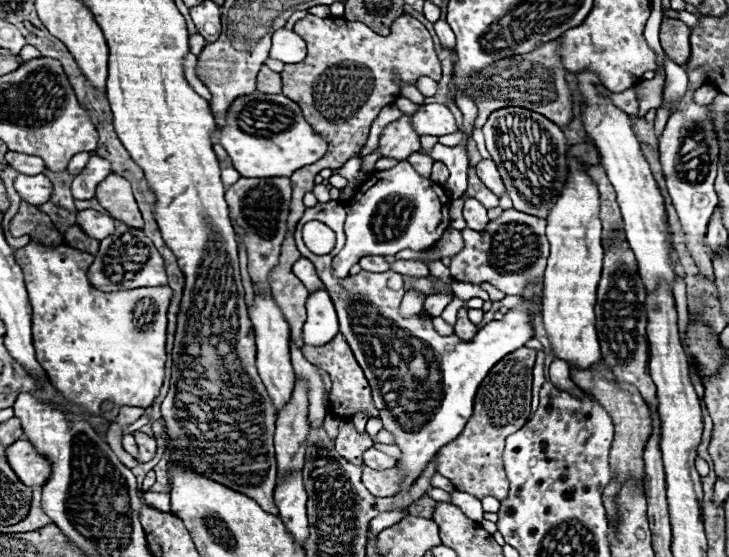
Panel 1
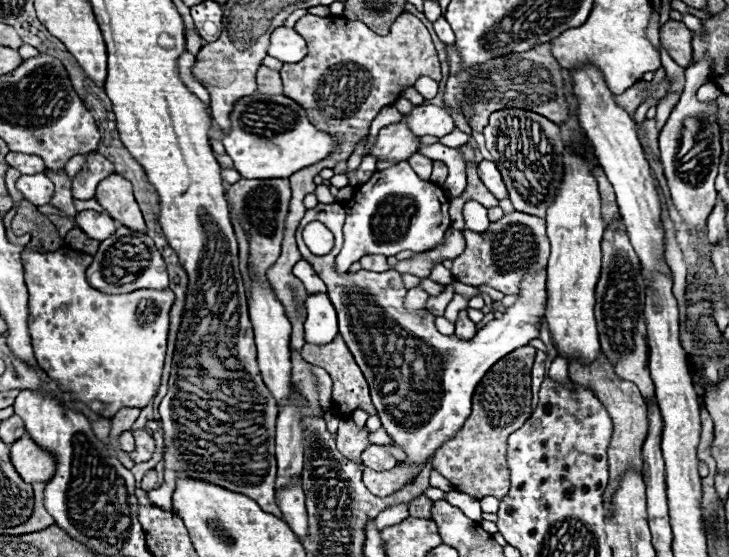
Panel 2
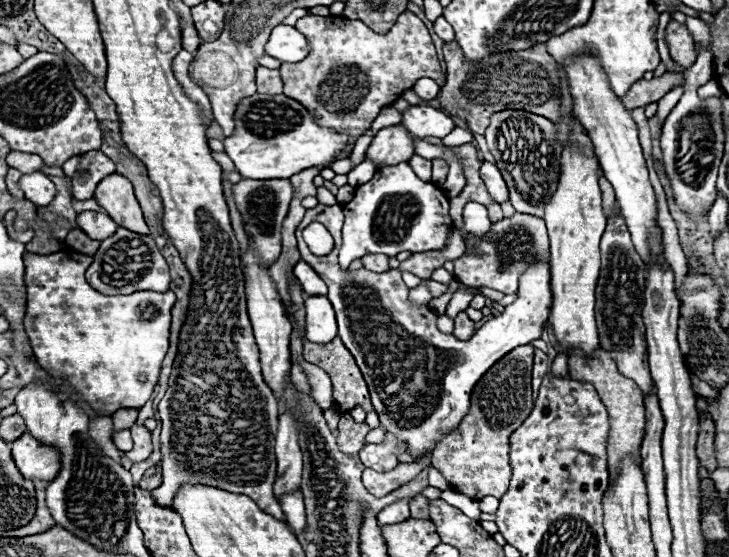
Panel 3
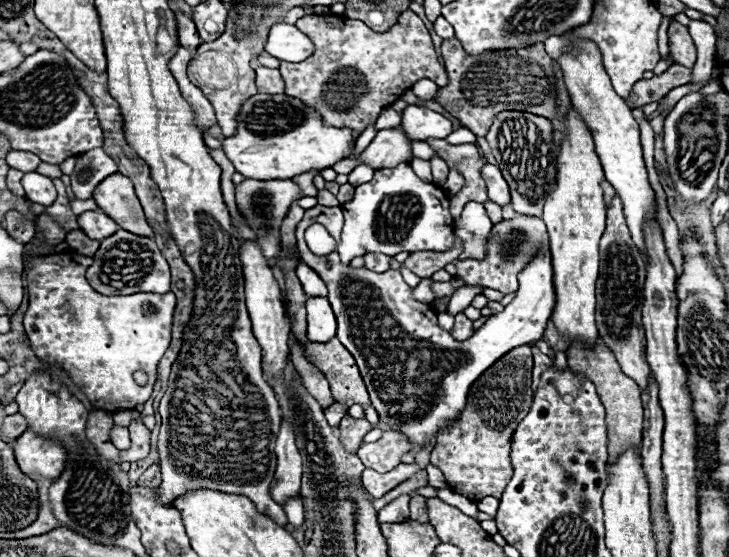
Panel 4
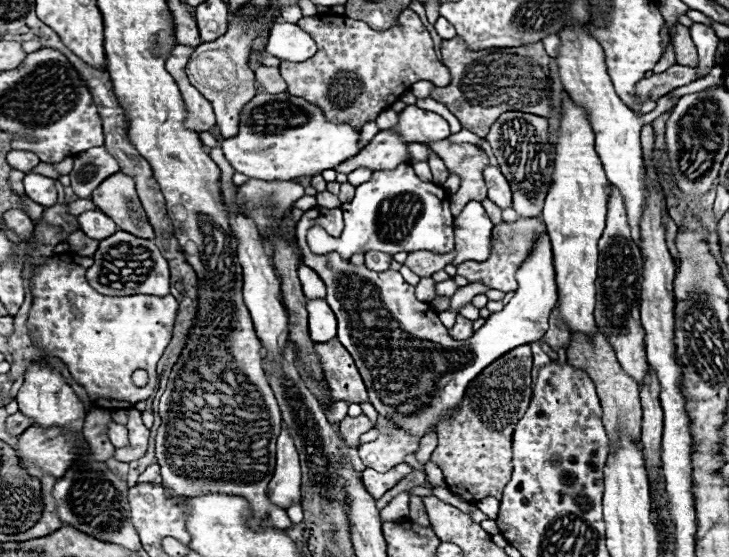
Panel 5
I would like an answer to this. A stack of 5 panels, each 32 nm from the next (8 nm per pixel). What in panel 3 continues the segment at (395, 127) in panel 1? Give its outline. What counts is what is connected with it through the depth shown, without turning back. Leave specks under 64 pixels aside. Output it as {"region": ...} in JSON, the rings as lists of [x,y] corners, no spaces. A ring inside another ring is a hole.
{"region":[[[402,124],[382,128],[366,150],[366,158],[370,158],[376,166],[394,166],[398,162],[408,162],[414,154],[414,140],[416,138],[410,138],[410,132]]]}

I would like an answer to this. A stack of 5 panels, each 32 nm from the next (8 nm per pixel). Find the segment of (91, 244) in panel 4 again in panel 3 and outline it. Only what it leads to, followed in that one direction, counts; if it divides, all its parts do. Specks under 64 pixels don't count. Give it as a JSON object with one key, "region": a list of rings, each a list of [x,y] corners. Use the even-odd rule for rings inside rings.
{"region":[[[78,228],[70,230],[64,242],[66,242],[68,248],[72,248],[72,250],[76,250],[76,252],[82,252],[82,254],[86,254],[86,256],[94,256],[96,250],[98,250],[98,246],[100,246],[100,242],[94,242],[92,238],[88,238],[88,236],[86,236],[82,230],[78,230]]]}

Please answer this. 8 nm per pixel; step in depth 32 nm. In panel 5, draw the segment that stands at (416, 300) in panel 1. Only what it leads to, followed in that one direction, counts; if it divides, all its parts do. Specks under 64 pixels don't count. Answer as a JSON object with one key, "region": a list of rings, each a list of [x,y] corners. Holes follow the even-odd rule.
{"region":[[[422,278],[420,284],[416,286],[416,298],[420,302],[432,302],[436,298],[436,292],[434,292],[434,280],[432,278]]]}

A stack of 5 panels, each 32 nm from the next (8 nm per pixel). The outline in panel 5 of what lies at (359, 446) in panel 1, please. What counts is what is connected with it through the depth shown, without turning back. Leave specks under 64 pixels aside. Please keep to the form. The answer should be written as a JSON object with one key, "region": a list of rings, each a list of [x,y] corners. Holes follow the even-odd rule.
{"region":[[[362,414],[358,418],[352,418],[352,416],[346,416],[340,426],[338,426],[338,432],[340,432],[340,438],[344,440],[344,444],[348,448],[358,448],[360,446],[360,436],[368,430],[372,430],[372,422]]]}

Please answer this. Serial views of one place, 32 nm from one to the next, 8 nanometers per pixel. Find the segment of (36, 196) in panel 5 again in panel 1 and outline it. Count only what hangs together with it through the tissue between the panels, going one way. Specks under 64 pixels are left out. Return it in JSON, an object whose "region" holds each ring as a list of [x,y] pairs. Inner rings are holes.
{"region":[[[18,174],[14,180],[14,188],[24,202],[34,206],[48,202],[52,194],[52,182],[44,174],[36,174],[36,176]]]}

